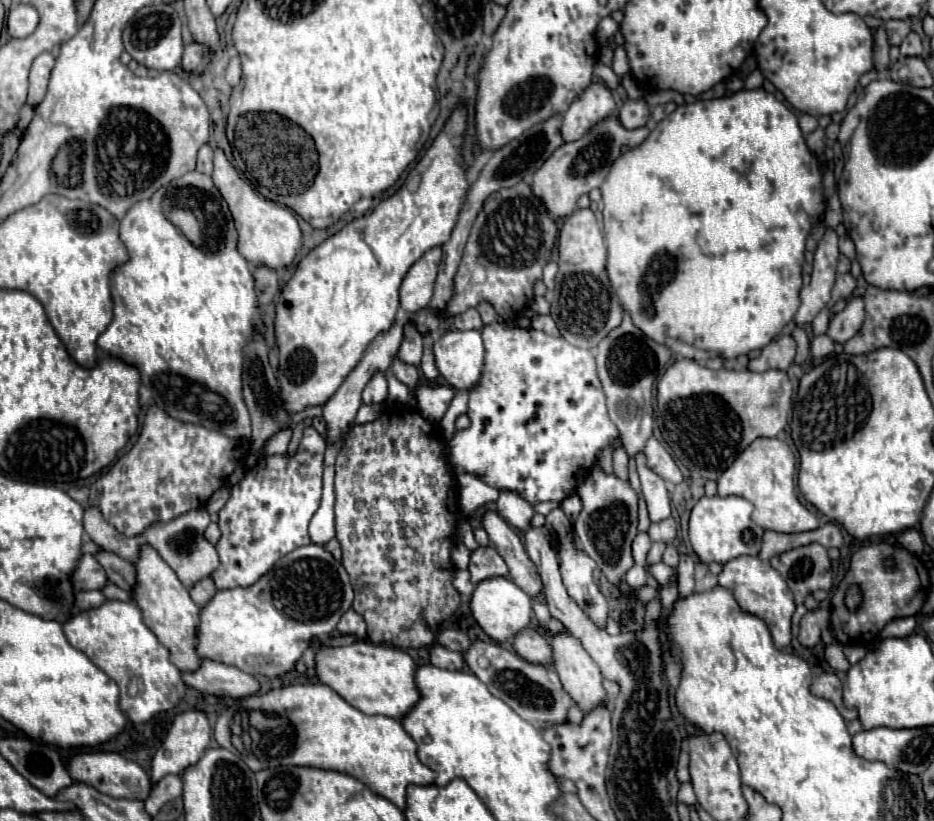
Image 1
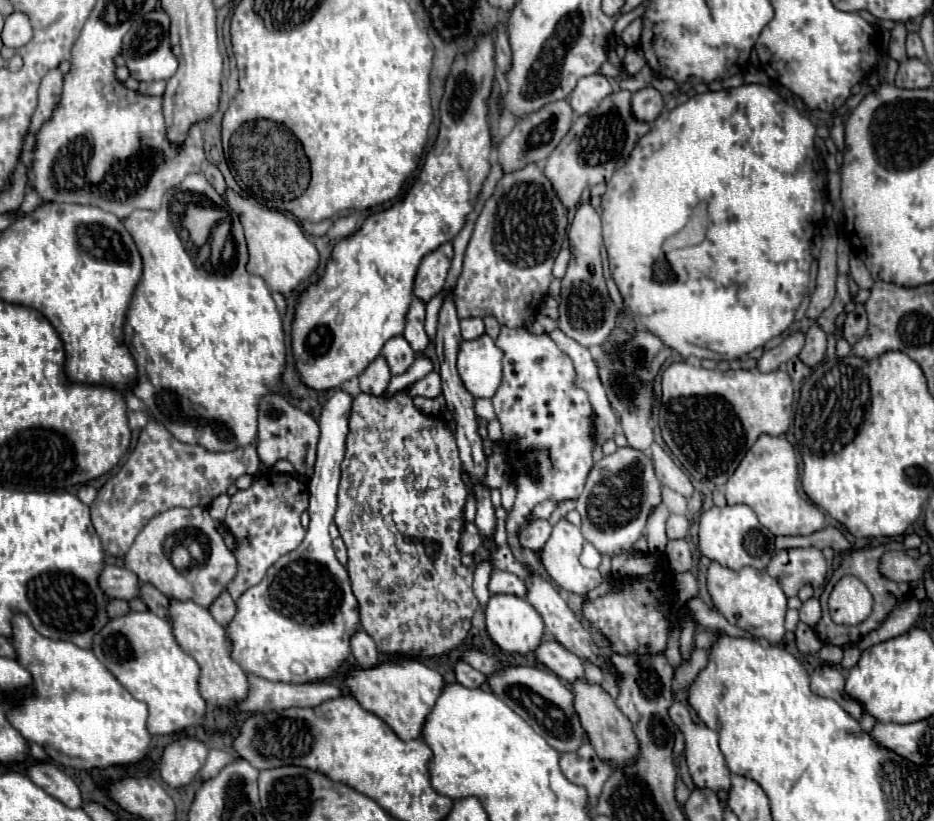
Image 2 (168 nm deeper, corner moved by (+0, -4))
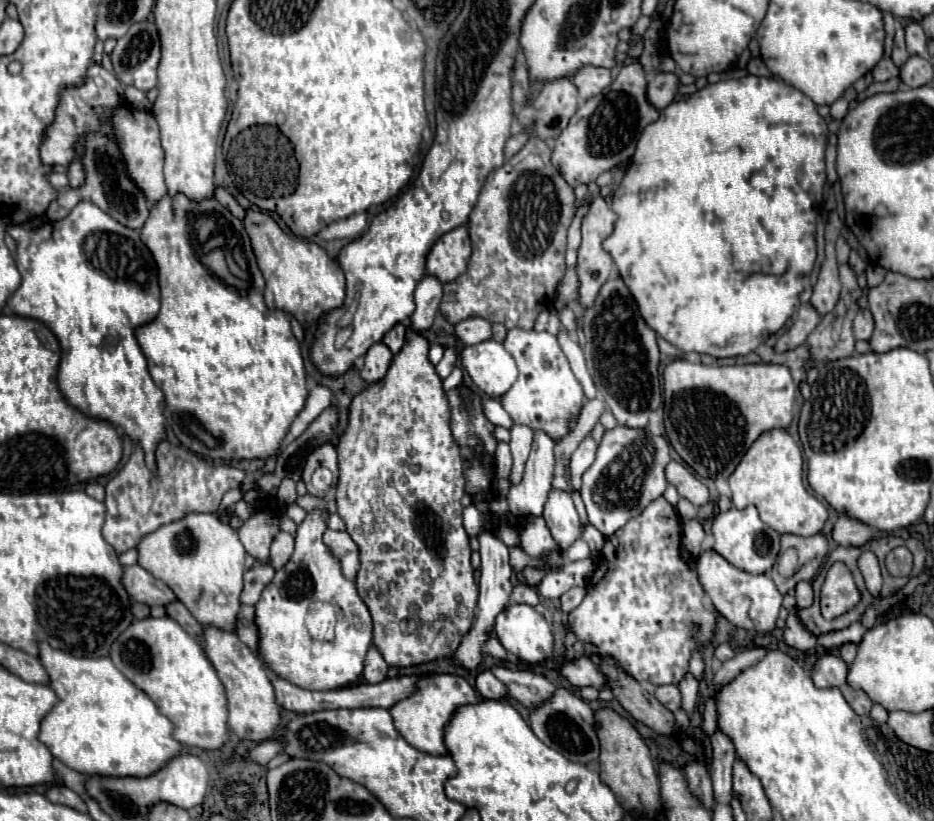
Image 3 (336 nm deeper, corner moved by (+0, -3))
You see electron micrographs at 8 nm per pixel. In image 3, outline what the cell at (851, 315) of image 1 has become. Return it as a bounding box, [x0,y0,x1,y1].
[853,309,875,339]

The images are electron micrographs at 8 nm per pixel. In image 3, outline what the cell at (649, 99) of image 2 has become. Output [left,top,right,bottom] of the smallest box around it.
[647,73,679,109]

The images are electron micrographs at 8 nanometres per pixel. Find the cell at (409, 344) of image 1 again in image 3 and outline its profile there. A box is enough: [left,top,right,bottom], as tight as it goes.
[409,275,443,331]

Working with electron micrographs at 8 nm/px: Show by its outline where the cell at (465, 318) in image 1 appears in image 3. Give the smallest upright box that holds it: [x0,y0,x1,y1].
[455,317,491,347]

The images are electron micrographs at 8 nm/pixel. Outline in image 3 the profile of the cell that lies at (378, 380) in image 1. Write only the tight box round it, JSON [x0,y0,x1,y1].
[361,343,393,383]

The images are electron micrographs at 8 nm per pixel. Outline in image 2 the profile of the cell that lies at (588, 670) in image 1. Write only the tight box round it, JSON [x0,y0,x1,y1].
[571,678,639,764]

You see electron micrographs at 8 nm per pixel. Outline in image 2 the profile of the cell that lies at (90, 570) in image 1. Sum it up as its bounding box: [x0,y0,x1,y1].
[99,566,137,600]

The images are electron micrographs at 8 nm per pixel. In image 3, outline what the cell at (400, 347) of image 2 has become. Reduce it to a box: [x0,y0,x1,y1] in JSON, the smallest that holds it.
[381,323,405,353]

